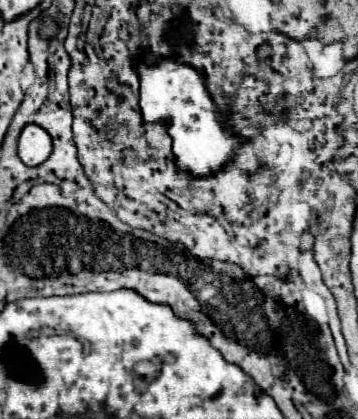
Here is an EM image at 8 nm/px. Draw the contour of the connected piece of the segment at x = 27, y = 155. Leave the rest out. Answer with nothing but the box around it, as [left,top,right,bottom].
[17,125,51,165]

